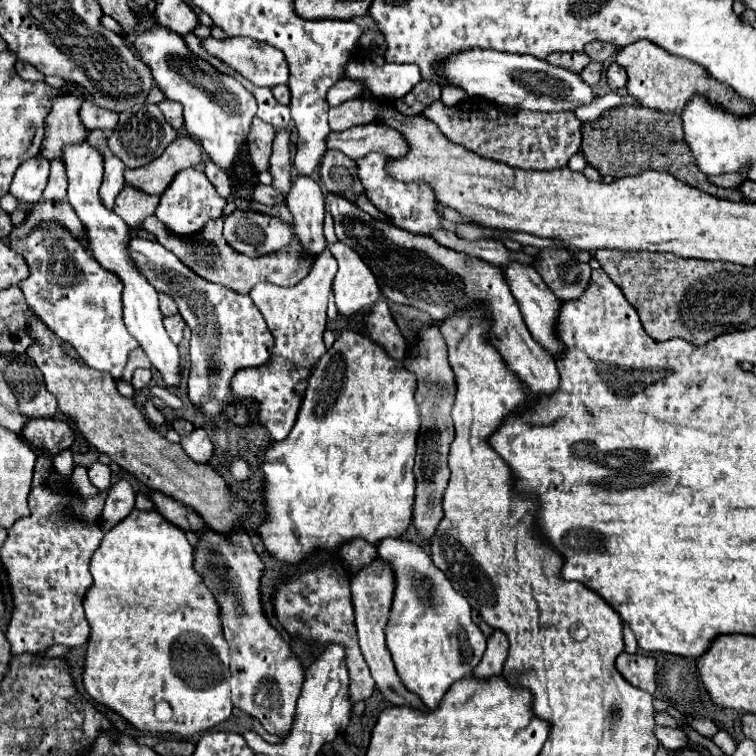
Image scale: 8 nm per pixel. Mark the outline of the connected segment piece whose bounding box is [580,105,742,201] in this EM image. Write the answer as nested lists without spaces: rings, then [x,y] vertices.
[[[628,107],[626,115],[604,115],[592,123],[582,125],[582,155],[588,165],[598,169],[600,175],[610,175],[614,179],[628,177],[632,173],[642,173],[644,169],[654,171],[666,171],[672,173],[676,179],[698,187],[714,197],[730,199],[730,201],[742,201],[742,195],[736,189],[722,189],[708,181],[708,177],[696,167],[696,161],[692,157],[692,151],[688,149],[688,143],[684,141],[682,133],[682,119],[678,115],[652,111],[646,107]]]

